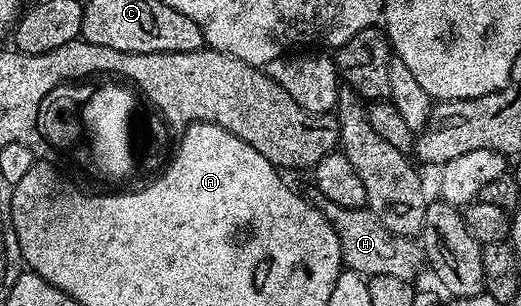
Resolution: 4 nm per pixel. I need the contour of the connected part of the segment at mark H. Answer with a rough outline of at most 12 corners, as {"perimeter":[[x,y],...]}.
{"perimeter":[[320,197],[336,227],[342,265],[369,278],[412,281],[415,240],[398,237],[367,208]]}

